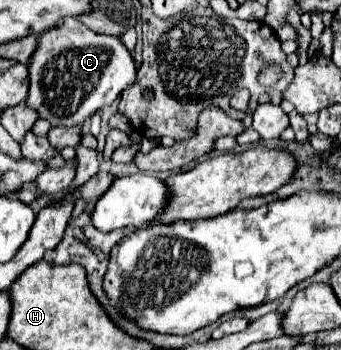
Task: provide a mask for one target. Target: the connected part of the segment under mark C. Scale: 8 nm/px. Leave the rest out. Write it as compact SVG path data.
M66 18L60 26L54 30L48 30L40 34L38 46L28 62L28 80L30 90L26 104L40 114L40 118L48 120L52 126L82 126L86 118L100 112L104 106L110 106L126 88L130 88L136 82L136 64L130 56L130 52L124 48L120 38L96 34L90 28L86 28L76 18Z

